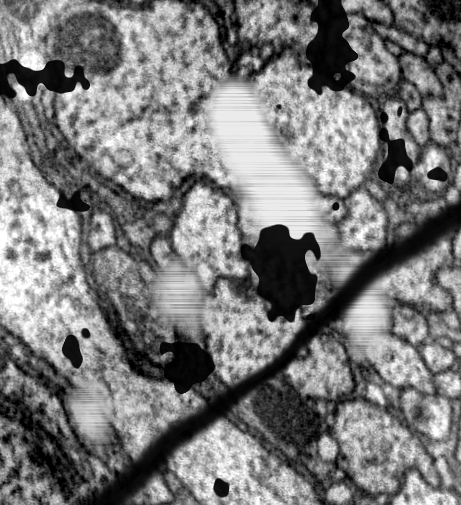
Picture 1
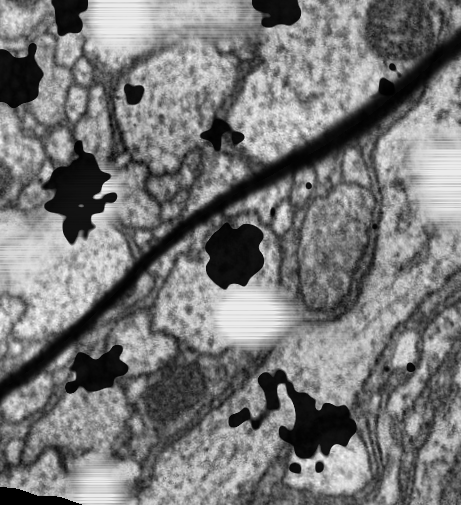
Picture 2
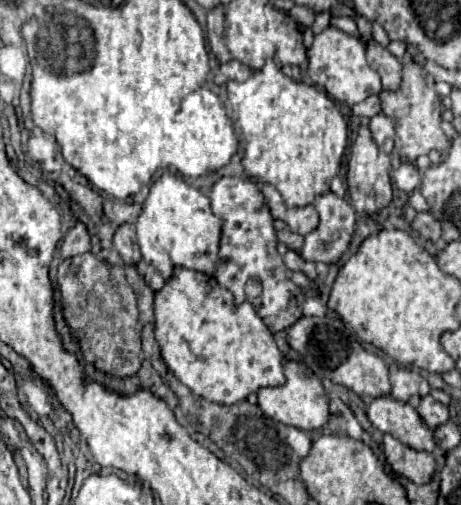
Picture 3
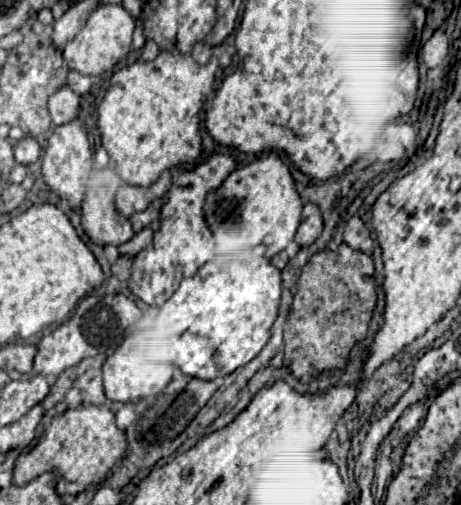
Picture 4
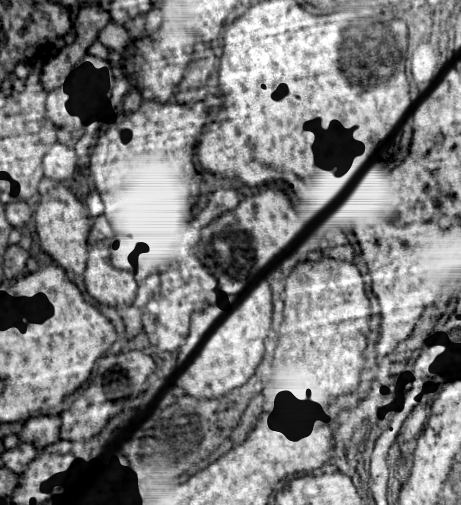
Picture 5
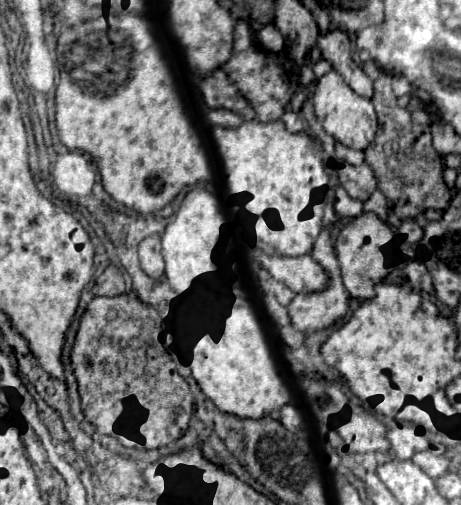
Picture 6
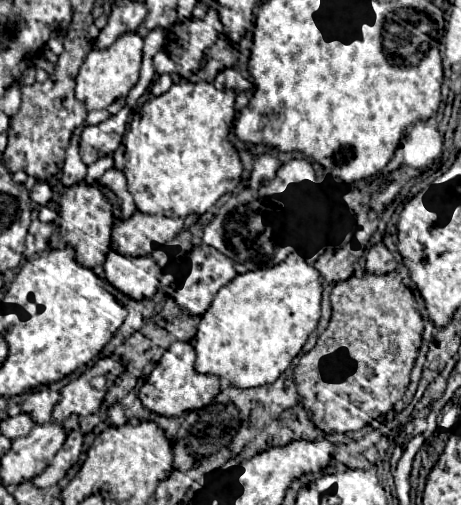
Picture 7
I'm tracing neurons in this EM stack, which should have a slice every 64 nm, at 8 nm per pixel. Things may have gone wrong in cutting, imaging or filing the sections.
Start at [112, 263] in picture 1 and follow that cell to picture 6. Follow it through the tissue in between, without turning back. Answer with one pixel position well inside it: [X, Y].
[129, 388]

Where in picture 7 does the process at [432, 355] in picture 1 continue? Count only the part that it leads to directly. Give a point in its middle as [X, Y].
[12, 428]

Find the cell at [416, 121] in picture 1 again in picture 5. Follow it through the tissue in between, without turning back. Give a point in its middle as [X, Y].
[59, 164]

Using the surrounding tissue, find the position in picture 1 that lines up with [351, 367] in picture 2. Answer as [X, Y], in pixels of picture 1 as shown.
[141, 436]

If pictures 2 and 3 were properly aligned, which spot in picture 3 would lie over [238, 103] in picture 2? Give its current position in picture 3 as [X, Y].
[227, 126]

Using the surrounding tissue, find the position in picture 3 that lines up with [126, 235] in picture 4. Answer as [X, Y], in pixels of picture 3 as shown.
[307, 260]

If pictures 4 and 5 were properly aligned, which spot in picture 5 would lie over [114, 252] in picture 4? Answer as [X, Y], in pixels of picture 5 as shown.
[122, 303]

